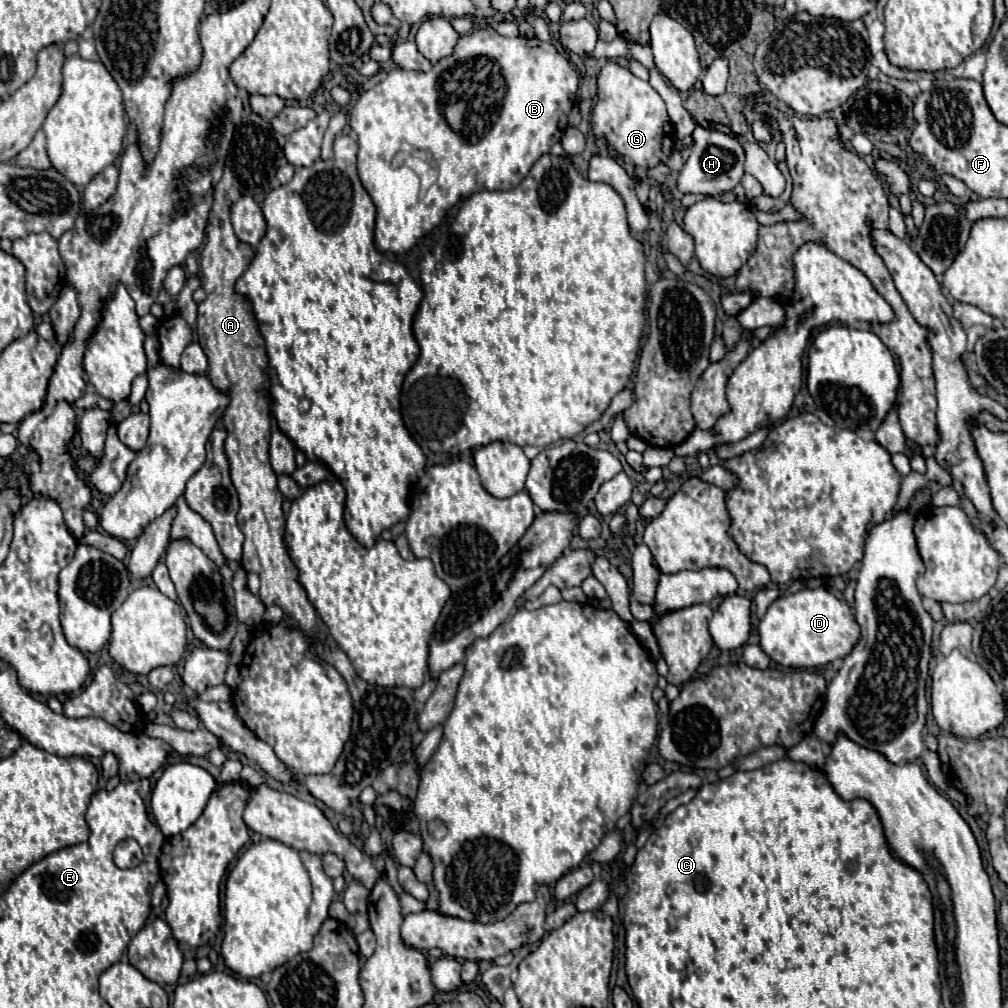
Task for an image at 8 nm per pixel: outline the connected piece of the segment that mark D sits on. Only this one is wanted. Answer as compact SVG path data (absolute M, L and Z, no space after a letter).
M821 586L815 590L805 588L775 600L759 622L759 638L761 648L781 666L819 668L837 658L845 658L855 642L859 642L861 634L843 592L831 586Z

